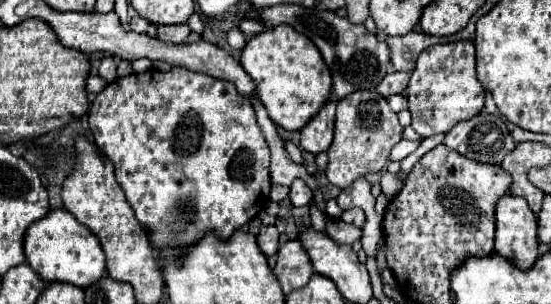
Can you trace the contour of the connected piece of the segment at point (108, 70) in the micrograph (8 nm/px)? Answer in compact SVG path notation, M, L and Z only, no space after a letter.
M105 57L105 59L101 61L99 75L101 75L103 79L107 79L107 81L113 81L113 79L115 79L115 69L117 69L117 63L115 63L115 61L117 61L115 57Z

